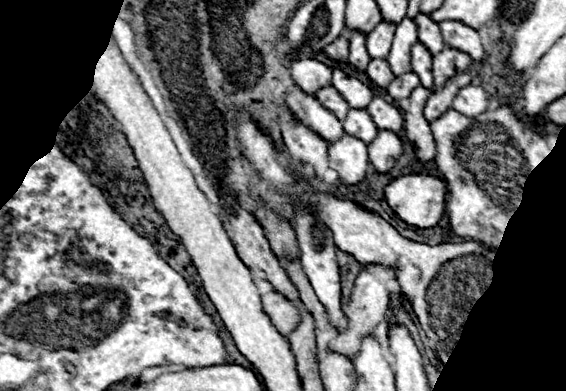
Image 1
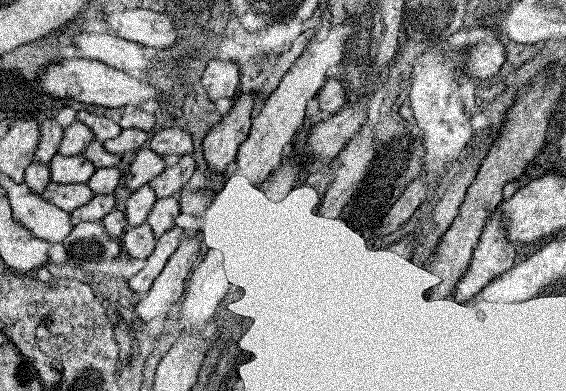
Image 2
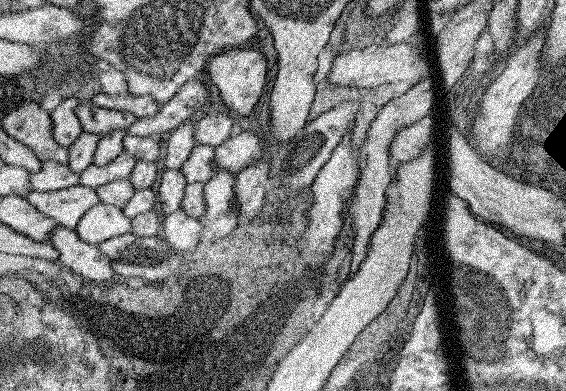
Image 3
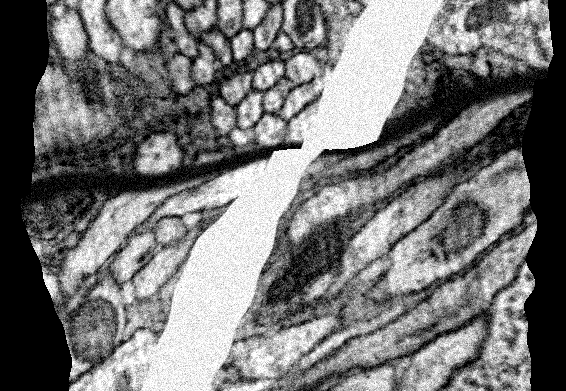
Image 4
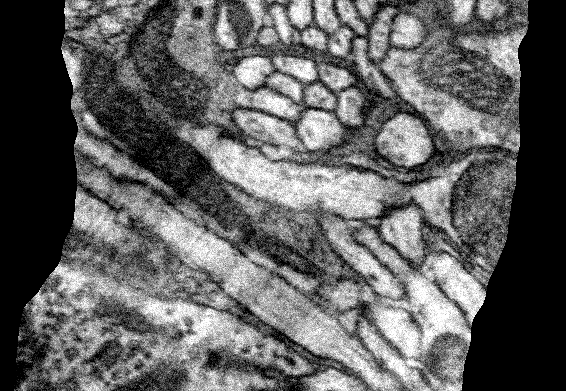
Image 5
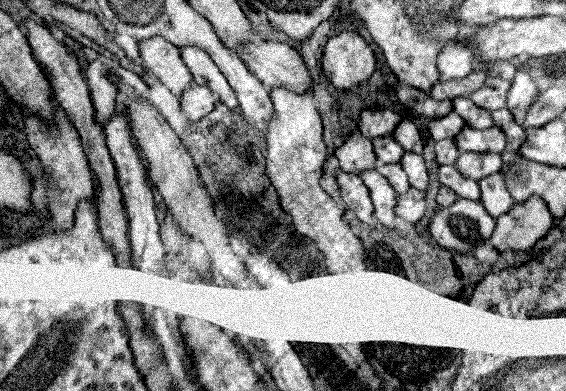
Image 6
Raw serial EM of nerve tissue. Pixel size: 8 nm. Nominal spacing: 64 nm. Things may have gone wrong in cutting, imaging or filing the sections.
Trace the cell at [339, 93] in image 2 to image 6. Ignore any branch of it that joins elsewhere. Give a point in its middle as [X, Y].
[198, 102]

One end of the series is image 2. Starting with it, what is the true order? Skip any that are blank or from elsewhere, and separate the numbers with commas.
2, 4, 6, 5, 1, 3

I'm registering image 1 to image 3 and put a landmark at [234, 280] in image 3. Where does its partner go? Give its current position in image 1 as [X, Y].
[244, 97]

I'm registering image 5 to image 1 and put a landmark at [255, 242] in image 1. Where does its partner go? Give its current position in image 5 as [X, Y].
[279, 249]

